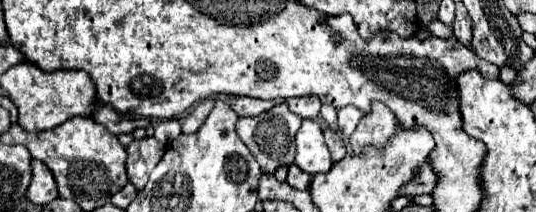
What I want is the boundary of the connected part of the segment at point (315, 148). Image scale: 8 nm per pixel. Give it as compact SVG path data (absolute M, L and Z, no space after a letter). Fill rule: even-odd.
M305 119L297 133L297 157L295 163L309 175L329 173L333 161L329 149L323 139L323 131L319 123L313 119Z

